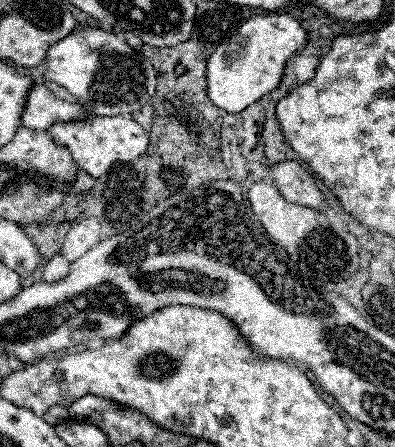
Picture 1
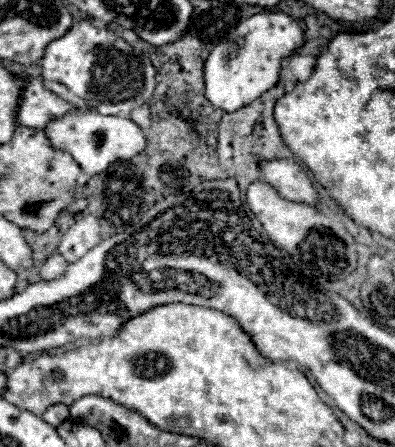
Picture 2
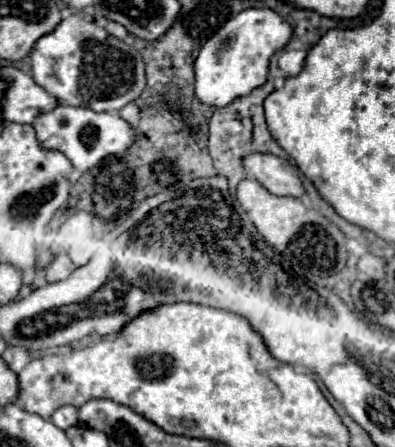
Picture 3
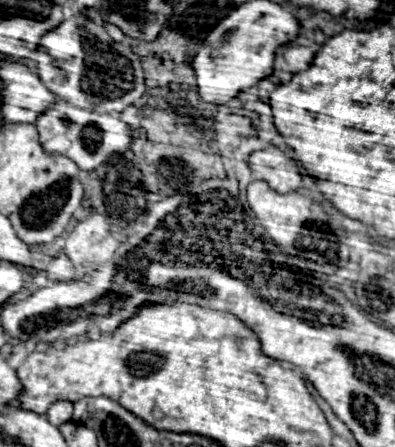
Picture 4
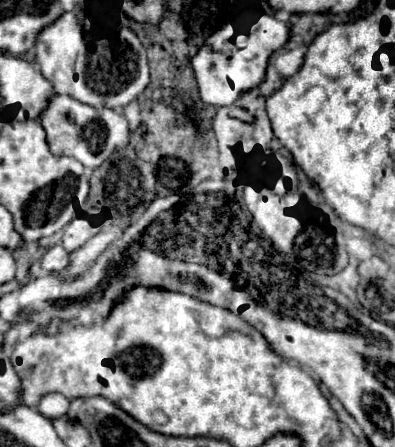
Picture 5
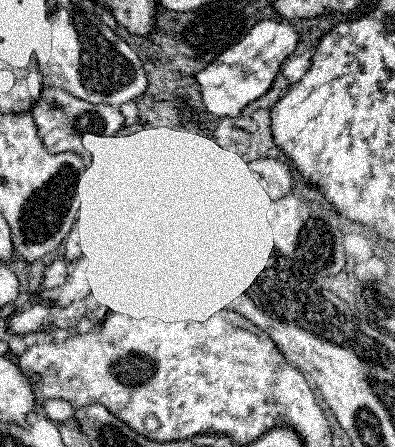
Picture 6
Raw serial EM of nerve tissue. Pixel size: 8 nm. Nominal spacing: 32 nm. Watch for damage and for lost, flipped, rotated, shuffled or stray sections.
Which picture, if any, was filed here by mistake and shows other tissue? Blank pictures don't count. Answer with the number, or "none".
none

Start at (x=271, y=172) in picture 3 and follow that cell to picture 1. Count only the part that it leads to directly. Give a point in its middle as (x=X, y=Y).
(x=296, y=185)

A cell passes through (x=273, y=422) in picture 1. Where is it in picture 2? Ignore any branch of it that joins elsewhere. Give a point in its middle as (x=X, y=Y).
(x=192, y=371)

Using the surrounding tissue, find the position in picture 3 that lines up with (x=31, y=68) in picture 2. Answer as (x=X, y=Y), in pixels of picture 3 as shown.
(x=23, y=65)

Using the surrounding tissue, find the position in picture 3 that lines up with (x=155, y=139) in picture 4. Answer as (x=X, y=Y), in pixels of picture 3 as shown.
(x=151, y=138)

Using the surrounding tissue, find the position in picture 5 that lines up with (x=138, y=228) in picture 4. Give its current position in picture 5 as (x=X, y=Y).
(x=132, y=222)

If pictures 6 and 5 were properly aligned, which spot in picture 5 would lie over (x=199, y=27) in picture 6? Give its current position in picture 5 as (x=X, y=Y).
(x=191, y=5)

